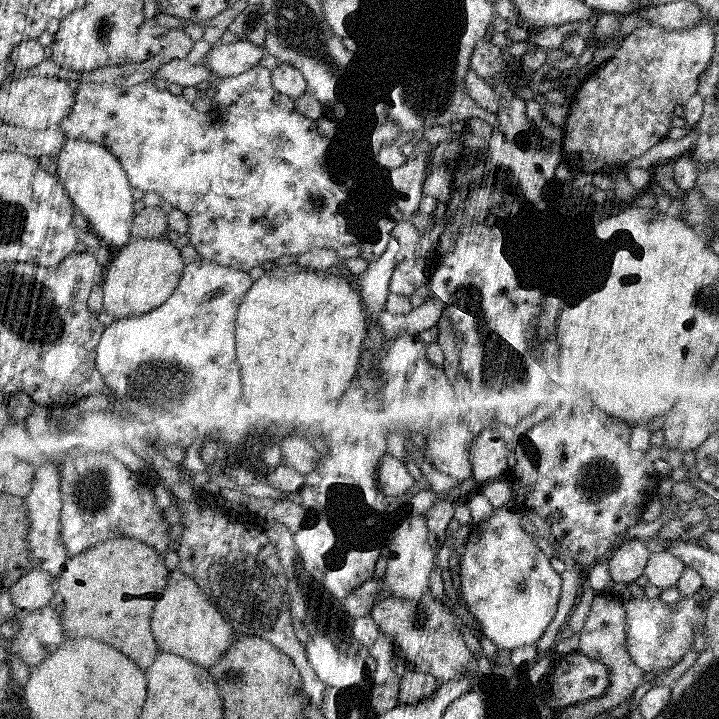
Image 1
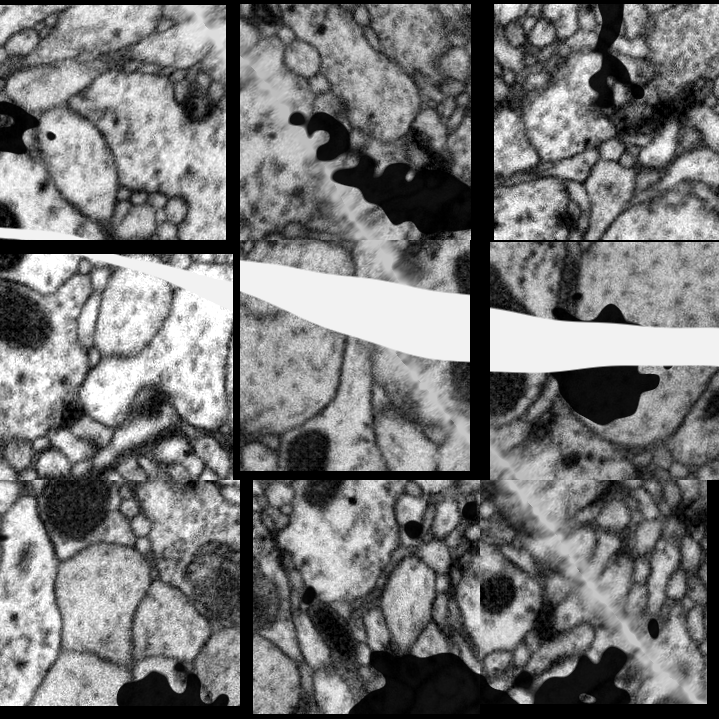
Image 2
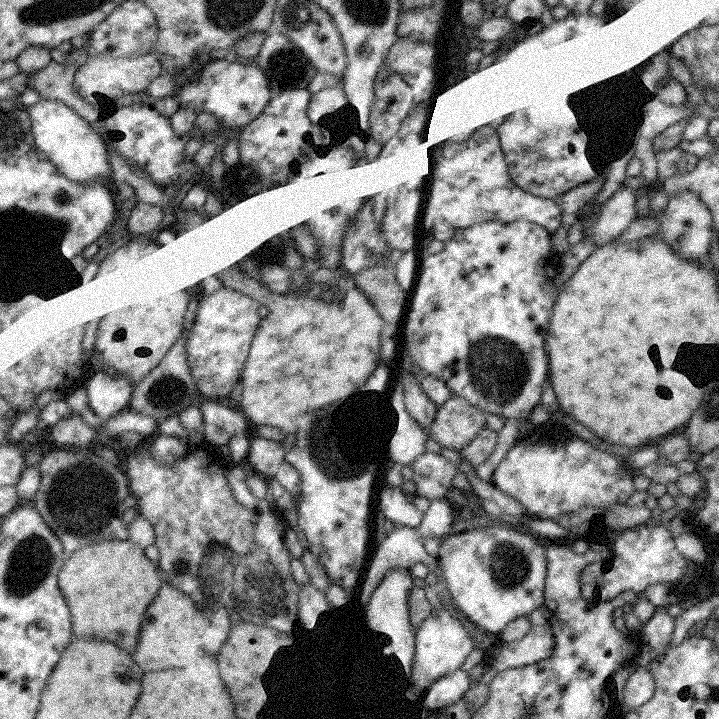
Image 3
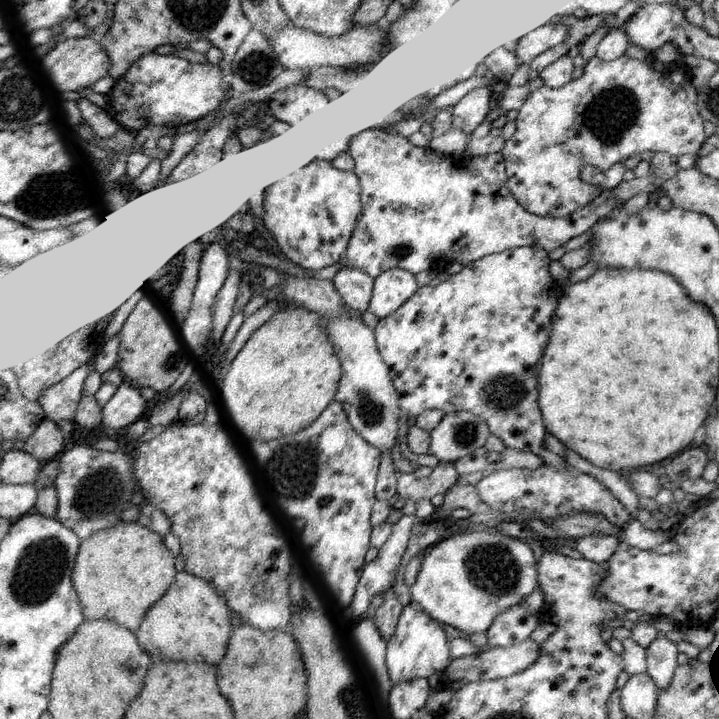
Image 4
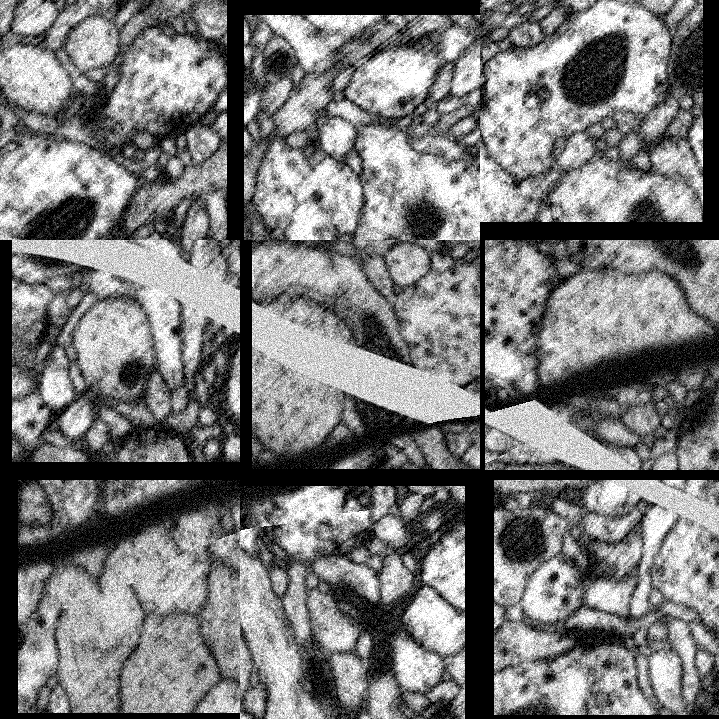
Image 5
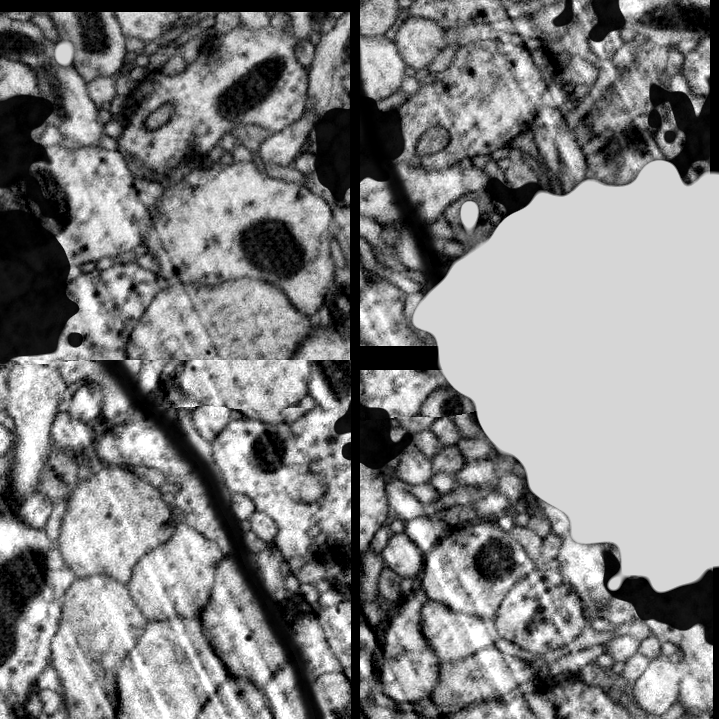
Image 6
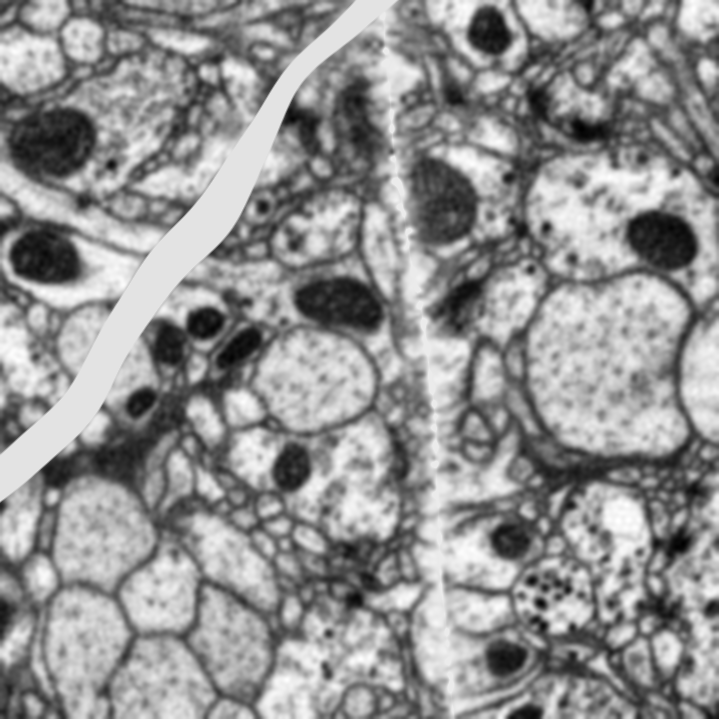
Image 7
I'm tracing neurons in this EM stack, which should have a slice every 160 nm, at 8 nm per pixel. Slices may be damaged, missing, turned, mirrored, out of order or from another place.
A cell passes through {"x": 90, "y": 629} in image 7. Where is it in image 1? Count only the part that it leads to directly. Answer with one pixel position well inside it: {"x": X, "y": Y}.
{"x": 84, "y": 702}

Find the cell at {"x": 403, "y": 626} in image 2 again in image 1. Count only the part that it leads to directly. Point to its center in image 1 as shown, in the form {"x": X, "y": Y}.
{"x": 411, "y": 561}

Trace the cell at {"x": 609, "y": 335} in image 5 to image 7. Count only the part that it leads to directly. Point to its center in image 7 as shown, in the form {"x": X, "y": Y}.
{"x": 600, "y": 360}

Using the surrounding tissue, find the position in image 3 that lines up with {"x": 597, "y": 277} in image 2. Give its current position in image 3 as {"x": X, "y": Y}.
{"x": 586, "y": 308}

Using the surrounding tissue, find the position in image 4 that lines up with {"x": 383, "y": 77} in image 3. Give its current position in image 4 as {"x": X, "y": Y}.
{"x": 351, "y": 67}

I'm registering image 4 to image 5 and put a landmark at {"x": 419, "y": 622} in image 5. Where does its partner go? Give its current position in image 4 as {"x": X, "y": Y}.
{"x": 405, "y": 642}

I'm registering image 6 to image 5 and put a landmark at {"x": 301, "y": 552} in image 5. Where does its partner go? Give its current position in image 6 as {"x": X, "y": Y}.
{"x": 299, "y": 572}

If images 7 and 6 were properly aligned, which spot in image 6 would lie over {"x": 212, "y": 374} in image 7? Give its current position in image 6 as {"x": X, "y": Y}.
{"x": 149, "y": 368}

